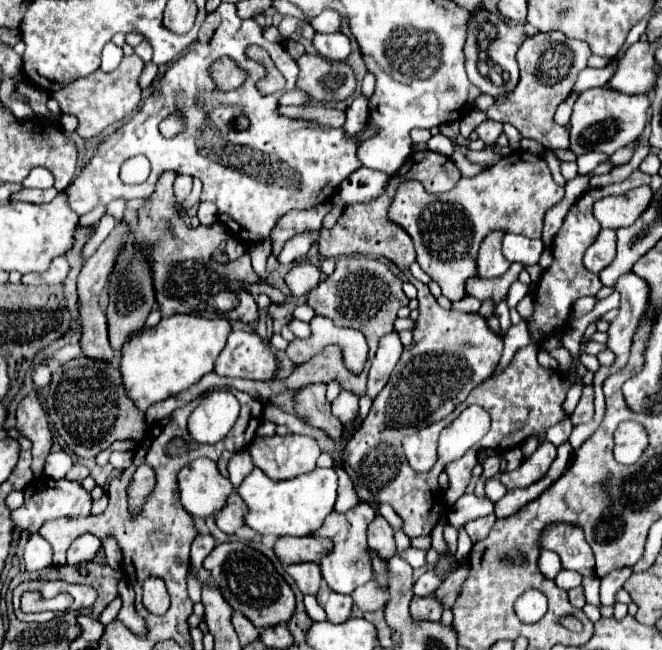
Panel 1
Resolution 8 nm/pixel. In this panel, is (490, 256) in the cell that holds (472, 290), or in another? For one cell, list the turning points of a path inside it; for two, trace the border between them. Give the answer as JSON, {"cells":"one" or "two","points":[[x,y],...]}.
{"cells":"two","points":[[478,277],[491,279],[502,276],[511,267],[512,263]]}

